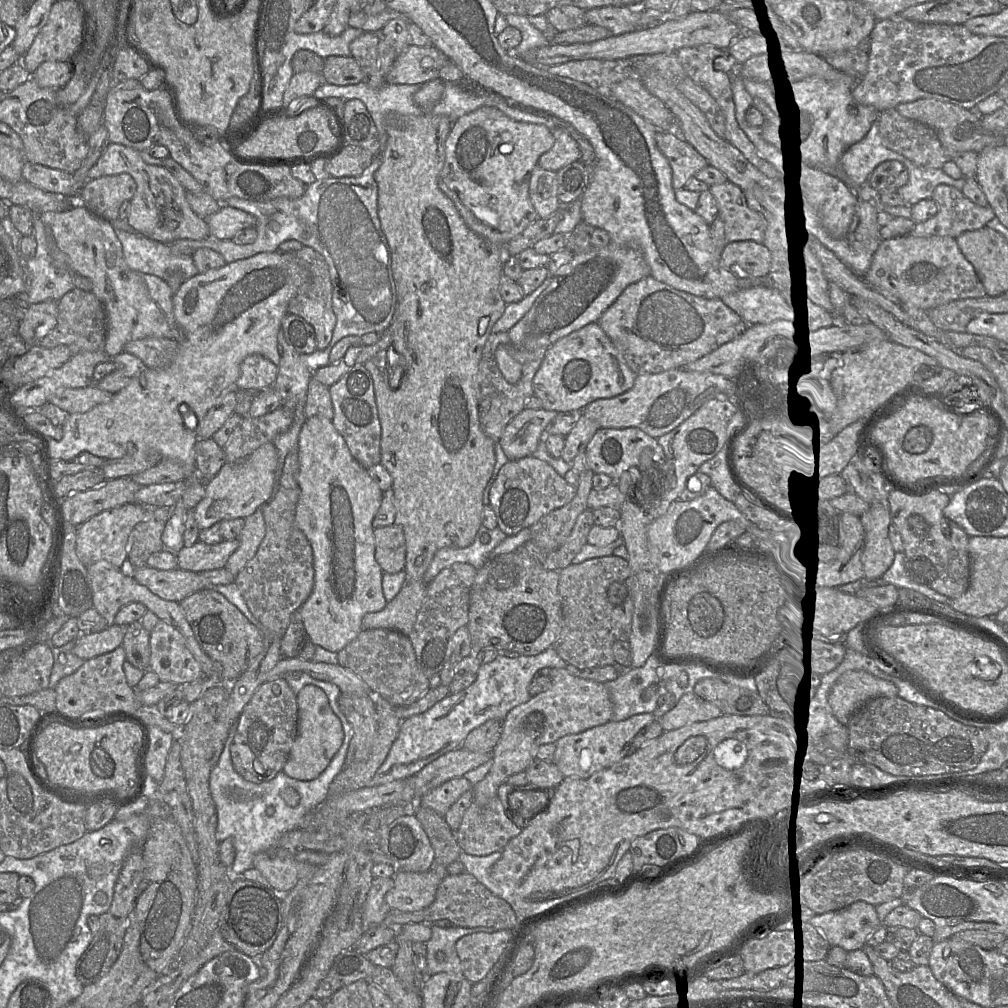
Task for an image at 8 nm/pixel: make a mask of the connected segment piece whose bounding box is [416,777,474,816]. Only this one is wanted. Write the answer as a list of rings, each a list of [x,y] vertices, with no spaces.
[[[456,777],[432,789],[416,803],[445,816],[458,798],[463,793],[471,791],[473,786],[466,778]]]

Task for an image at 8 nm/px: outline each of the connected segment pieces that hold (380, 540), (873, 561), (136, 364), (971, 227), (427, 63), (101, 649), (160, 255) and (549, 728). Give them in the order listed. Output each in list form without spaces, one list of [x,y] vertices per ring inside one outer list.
[[[389,525],[374,528],[375,558],[384,573],[403,571],[406,564],[406,542],[402,528]]]
[[[889,500],[887,504],[873,504],[868,512],[862,514],[862,521],[868,533],[868,549],[867,542],[864,549],[864,563],[867,568],[867,579],[879,579],[890,570],[898,553],[890,538],[892,515]]]
[[[126,351],[112,357],[108,363],[110,362],[115,364],[114,371],[105,375],[91,386],[95,386],[112,394],[126,387],[147,368],[141,359]]]
[[[940,184],[933,191],[932,199],[938,206],[938,212],[930,219],[916,223],[910,234],[916,237],[948,236],[957,238],[964,232],[974,231],[987,226],[987,223],[995,218],[993,209],[988,206],[978,206],[969,200],[954,186]]]
[[[409,45],[398,55],[385,75],[390,84],[424,84],[439,78],[440,69],[450,61],[448,57],[436,47],[420,47]]]
[[[113,624],[101,632],[81,634],[75,639],[73,653],[83,660],[88,660],[111,652],[122,645],[127,626]]]
[[[114,228],[126,264],[131,270],[166,280],[172,273],[181,272],[184,281],[198,270],[191,255],[171,251],[170,244],[150,240],[137,232]]]
[[[563,668],[551,669],[551,687],[529,701],[513,708],[503,721],[501,737],[492,751],[493,764],[489,771],[498,787],[507,778],[525,771],[536,759],[540,746],[556,743],[560,738],[578,734],[611,721],[613,703],[604,683],[573,676]]]

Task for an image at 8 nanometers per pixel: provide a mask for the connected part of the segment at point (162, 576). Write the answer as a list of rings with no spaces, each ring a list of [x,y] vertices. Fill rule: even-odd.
[[[144,565],[132,569],[130,574],[139,584],[146,586],[160,598],[178,603],[209,587],[199,573],[179,568],[158,570]]]

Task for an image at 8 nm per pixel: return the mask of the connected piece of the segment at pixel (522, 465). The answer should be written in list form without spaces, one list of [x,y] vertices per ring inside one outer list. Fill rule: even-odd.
[[[533,455],[511,460],[503,465],[489,493],[489,505],[493,509],[497,527],[507,536],[513,536],[525,528],[530,528],[542,517],[571,502],[576,489],[563,476],[543,460]]]

